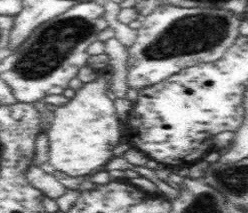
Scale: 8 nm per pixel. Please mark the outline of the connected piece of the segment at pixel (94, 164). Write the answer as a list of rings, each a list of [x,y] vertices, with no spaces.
[[[99,76],[92,82],[83,83],[75,95],[64,105],[57,106],[47,134],[49,165],[69,177],[88,177],[113,159],[113,149],[121,139],[120,122],[113,102],[107,95],[110,81]]]

